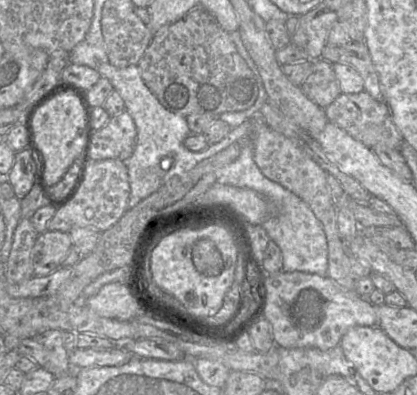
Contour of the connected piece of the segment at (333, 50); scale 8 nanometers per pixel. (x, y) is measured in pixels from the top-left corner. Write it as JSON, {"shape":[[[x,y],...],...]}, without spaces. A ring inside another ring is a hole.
{"shape":[[[355,40],[344,45],[326,45],[321,59],[352,66],[363,78],[364,92],[375,99],[383,100],[378,73],[363,41]]]}

